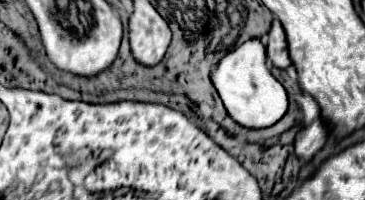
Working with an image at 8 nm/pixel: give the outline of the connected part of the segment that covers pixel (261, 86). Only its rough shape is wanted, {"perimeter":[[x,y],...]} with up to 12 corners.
{"perimeter":[[250,38],[226,54],[212,82],[246,128],[276,124],[284,86]]}

